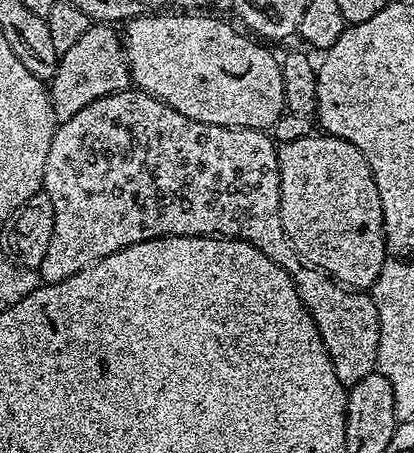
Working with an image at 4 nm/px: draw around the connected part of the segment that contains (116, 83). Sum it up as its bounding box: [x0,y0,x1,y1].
[50,24,130,122]

